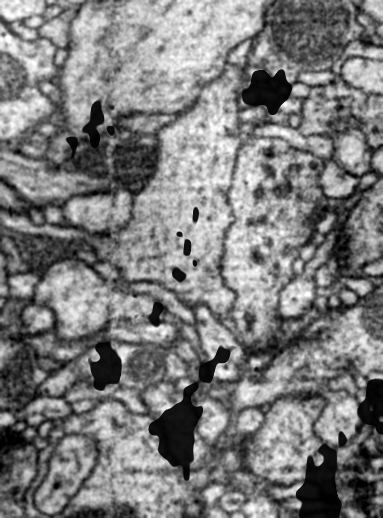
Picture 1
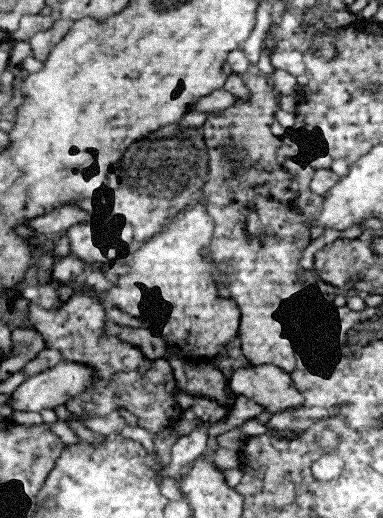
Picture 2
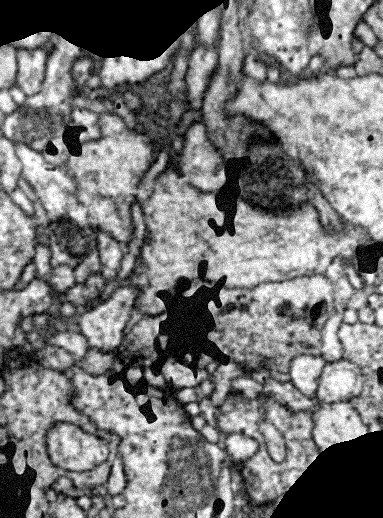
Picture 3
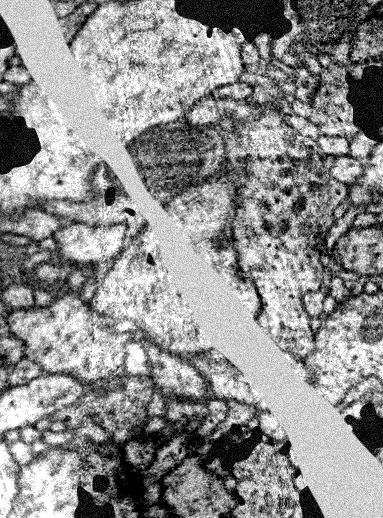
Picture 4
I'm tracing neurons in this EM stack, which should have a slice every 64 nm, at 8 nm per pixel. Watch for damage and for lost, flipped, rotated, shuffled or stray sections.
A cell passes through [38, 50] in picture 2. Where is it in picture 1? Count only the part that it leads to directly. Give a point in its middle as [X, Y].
[56, 30]

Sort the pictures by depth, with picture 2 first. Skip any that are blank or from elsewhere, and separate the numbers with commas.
2, 4, 3, 1

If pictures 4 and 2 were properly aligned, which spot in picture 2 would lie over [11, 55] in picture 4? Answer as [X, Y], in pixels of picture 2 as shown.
[30, 43]

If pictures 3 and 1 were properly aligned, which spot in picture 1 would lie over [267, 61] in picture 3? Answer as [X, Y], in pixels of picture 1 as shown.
[23, 131]

